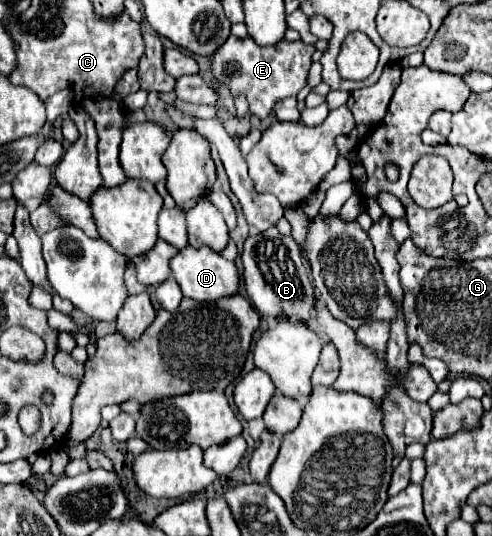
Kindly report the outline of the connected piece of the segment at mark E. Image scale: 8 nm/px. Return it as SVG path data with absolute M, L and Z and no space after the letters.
M231 34L225 46L221 46L221 50L217 50L217 54L211 58L213 74L221 84L231 88L233 96L245 94L249 100L251 114L263 120L271 114L273 104L277 100L297 96L297 92L305 86L313 52L315 46L305 44L301 40L299 42L283 40L275 46L261 48L257 42L253 42L253 38L237 38Z

